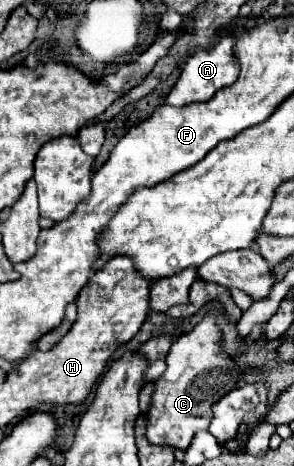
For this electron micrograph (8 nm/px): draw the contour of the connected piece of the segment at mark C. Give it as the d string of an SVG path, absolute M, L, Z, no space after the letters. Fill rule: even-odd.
M211 311L203 317L193 331L177 337L167 353L167 369L161 377L155 379L151 405L147 411L147 439L151 445L183 449L191 445L191 439L197 431L203 431L211 423L211 405L219 401L223 395L237 388L237 361L221 357L221 331L215 323L215 315L219 311Z

